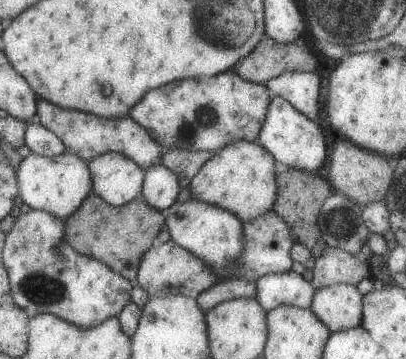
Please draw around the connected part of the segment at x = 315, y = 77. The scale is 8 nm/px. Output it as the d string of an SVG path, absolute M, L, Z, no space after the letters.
M287 70L281 76L267 80L270 95L287 100L299 113L310 120L319 118L321 100L321 76L317 72L296 72Z

